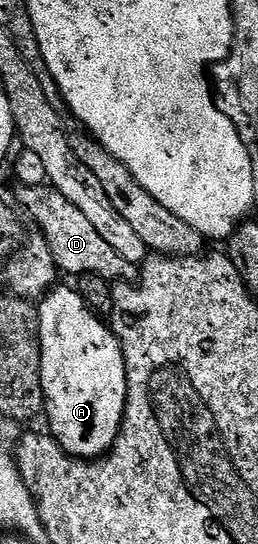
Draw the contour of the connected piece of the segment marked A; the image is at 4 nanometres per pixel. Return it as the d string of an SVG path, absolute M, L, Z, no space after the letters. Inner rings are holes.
M57 285L38 309L46 418L52 421L51 437L57 438L74 458L99 460L116 445L124 428L128 408L124 347L113 327L107 326L88 307L87 300L68 286Z

